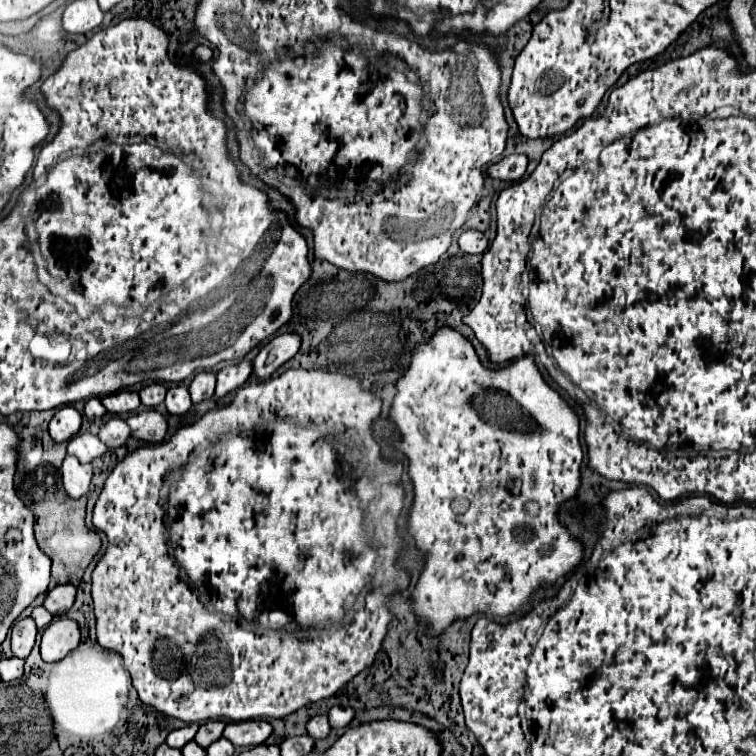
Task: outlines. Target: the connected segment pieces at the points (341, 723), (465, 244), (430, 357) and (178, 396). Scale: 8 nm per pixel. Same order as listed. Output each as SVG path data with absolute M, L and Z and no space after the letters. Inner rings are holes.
M333 707L329 711L329 723L331 727L339 729L339 727L347 727L355 717L355 711L351 707Z
M465 231L461 237L459 237L459 247L461 251L469 253L469 255L479 255L479 253L485 253L487 251L487 237L483 235L483 231Z
M439 329L431 337L429 343L423 343L413 351L411 365L405 371L405 375L397 381L397 389L399 389L399 393L395 395L395 401L393 401L393 407L391 407L391 421L397 423L397 427L403 435L401 443L397 443L397 447L401 451L405 451L405 455L411 459L409 475L415 481L415 505L413 505L411 523L421 525L421 533L417 531L415 537L417 537L419 549L427 553L427 567L421 573L421 581L413 589L413 603L415 603L417 617L427 625L429 635L439 635L455 619L465 619L465 617L471 617L473 613L509 615L509 613L517 611L529 599L529 595L535 589L539 589L541 585L555 583L559 577L569 573L583 557L583 545L567 533L565 525L561 525L557 521L559 505L563 501L571 499L571 495L577 493L577 487L581 483L579 467L581 467L581 461L583 461L583 451L581 451L581 443L579 443L579 417L577 417L577 413L559 397L559 393L555 389L551 389L543 381L543 377L541 377L541 373L539 373L539 369L537 369L531 355L513 361L505 369L491 371L491 369L487 369L479 363L479 357L477 357L473 345L461 333L457 333L455 329ZM477 411L489 423L483 421ZM457 503L465 503L463 513L457 509Z
M177 385L171 387L167 391L167 399L165 399L165 407L171 415L183 415L189 411L191 407L191 397L189 397L189 389L187 385Z

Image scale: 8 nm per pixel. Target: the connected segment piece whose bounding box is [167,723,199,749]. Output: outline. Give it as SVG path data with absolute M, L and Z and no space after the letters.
M193 723L193 725L187 725L187 727L183 727L183 729L171 731L169 737L167 737L167 745L169 745L169 747L175 747L175 749L181 749L185 743L193 741L197 729L199 729L199 725Z

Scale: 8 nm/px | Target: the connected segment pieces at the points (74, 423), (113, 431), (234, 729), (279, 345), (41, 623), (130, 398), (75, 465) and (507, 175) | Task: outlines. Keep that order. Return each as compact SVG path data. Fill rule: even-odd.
M67 405L57 409L57 413L53 415L51 423L49 423L49 433L57 443L69 441L71 437L75 437L81 429L81 421L83 421L83 413L79 413L75 407Z
M111 417L101 429L99 429L99 439L109 447L109 449L115 449L115 447L121 447L125 445L125 441L131 437L131 429L129 425L125 423L125 419L121 417Z
M255 719L255 721L227 723L223 737L233 741L235 747L253 747L265 743L271 733L273 727L265 719Z
M283 333L273 337L255 357L253 361L253 375L261 381L267 379L273 371L277 371L283 363L287 363L301 347L301 335L297 333Z
M39 605L39 607L35 607L33 611L31 611L31 617L35 619L35 623L37 623L37 627L39 629L43 629L43 627L47 627L49 623L51 623L51 619L53 619L53 615L43 607L43 605Z
M129 389L109 393L109 395L105 395L101 401L103 401L105 409L107 409L109 413L113 413L113 415L133 413L133 411L137 411L137 407L141 405L139 393L137 393L137 391L129 391Z
M67 455L61 471L63 471L63 487L65 487L67 495L73 499L83 497L89 489L91 477L93 477L91 463L79 463L77 457Z
M509 155L509 157L503 157L499 163L491 165L487 169L487 173L493 177L493 179L503 179L503 181L517 181L525 175L527 171L527 155Z

